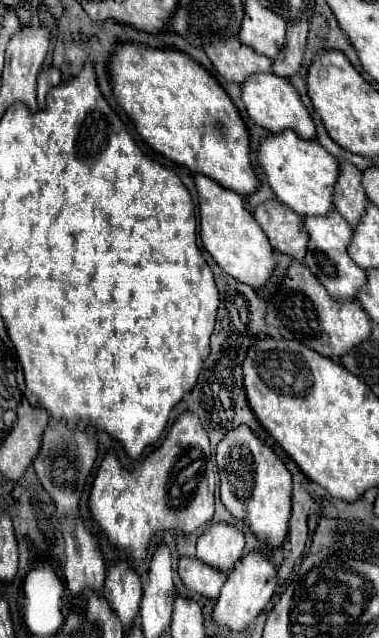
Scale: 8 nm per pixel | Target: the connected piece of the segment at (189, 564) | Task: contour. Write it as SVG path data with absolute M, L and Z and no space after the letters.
M182 556L178 562L178 574L186 588L192 592L204 594L210 600L216 600L220 594L220 588L226 582L226 574L222 570L216 570L214 566L204 564L198 558L188 558Z

